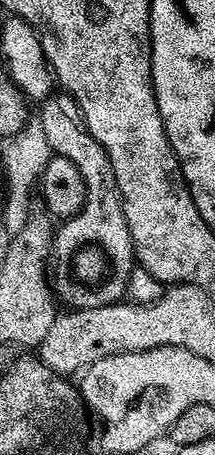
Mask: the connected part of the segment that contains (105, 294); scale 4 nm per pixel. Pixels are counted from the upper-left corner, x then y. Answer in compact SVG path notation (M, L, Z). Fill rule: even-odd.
M51 94L41 107L42 112L36 118L36 123L42 127L51 152L68 157L68 161L72 161L72 165L80 169L80 177L84 177L86 186L86 200L82 211L73 215L71 219L61 220L52 235L52 254L49 262L52 268L52 290L70 309L96 309L112 305L126 295L130 275L136 268L132 237L128 233L128 221L124 217L122 194L116 185L116 173L112 169L112 161L108 153L104 153L104 145L100 145L100 141L96 141L96 137L92 137L92 133L86 128L82 110L78 108L78 102L71 95Z

